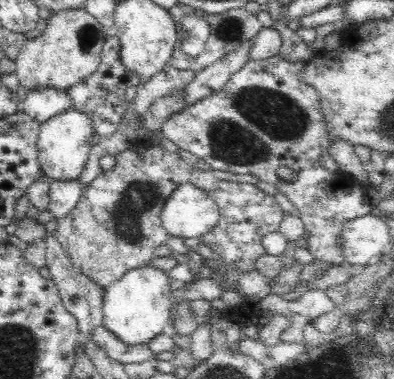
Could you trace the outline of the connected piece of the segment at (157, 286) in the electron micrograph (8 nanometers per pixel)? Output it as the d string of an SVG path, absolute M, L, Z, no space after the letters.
M148 264L127 270L109 285L102 303L103 325L125 344L143 344L168 329L171 303L171 277Z

